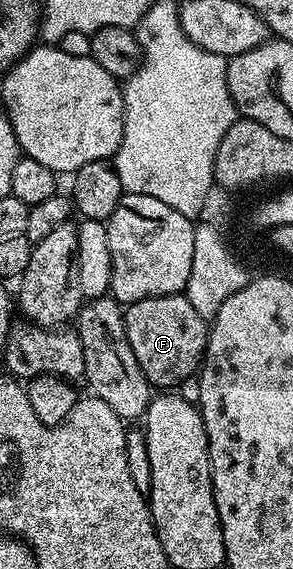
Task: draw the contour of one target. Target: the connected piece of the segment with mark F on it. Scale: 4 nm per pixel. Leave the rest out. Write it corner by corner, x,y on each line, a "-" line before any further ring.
187,294
150,297
137,303
129,303
123,308
126,337
137,357
142,373
156,389
176,389
179,383
197,374
204,357
204,346
208,344
209,324
200,316
198,309
190,305

